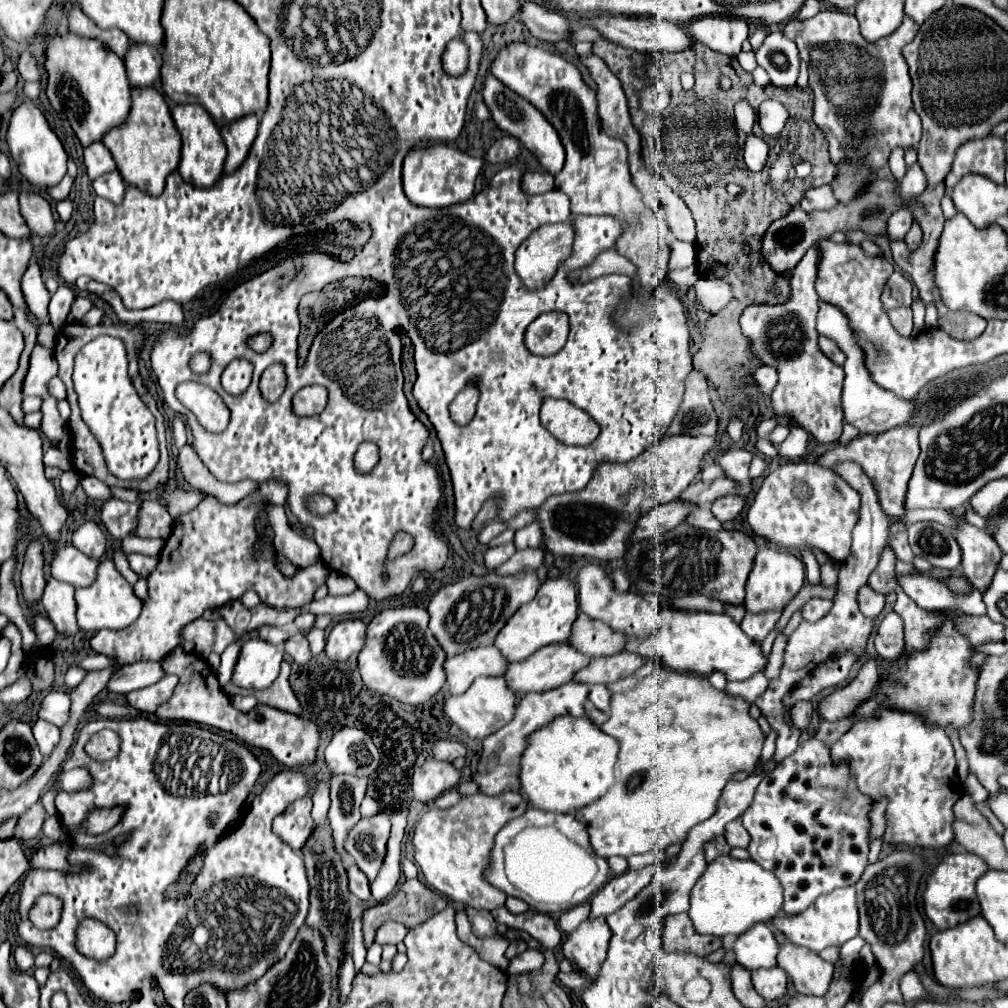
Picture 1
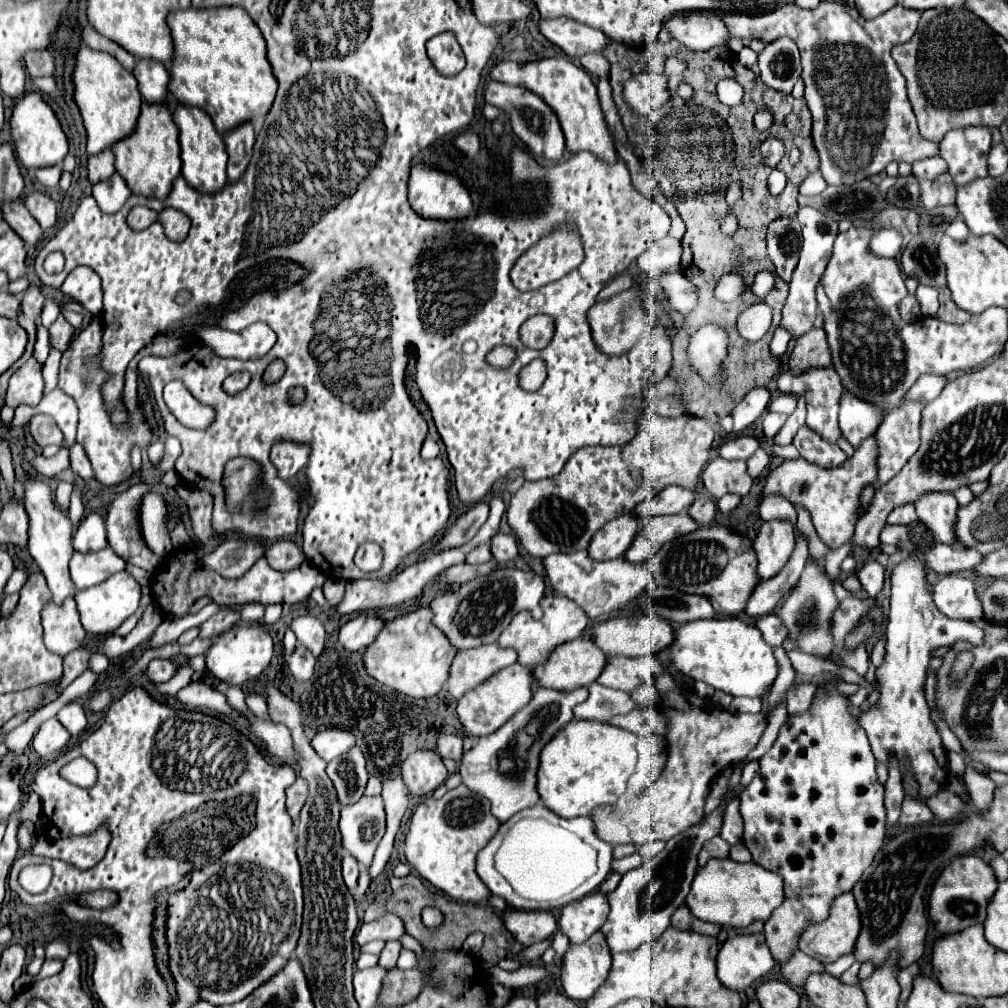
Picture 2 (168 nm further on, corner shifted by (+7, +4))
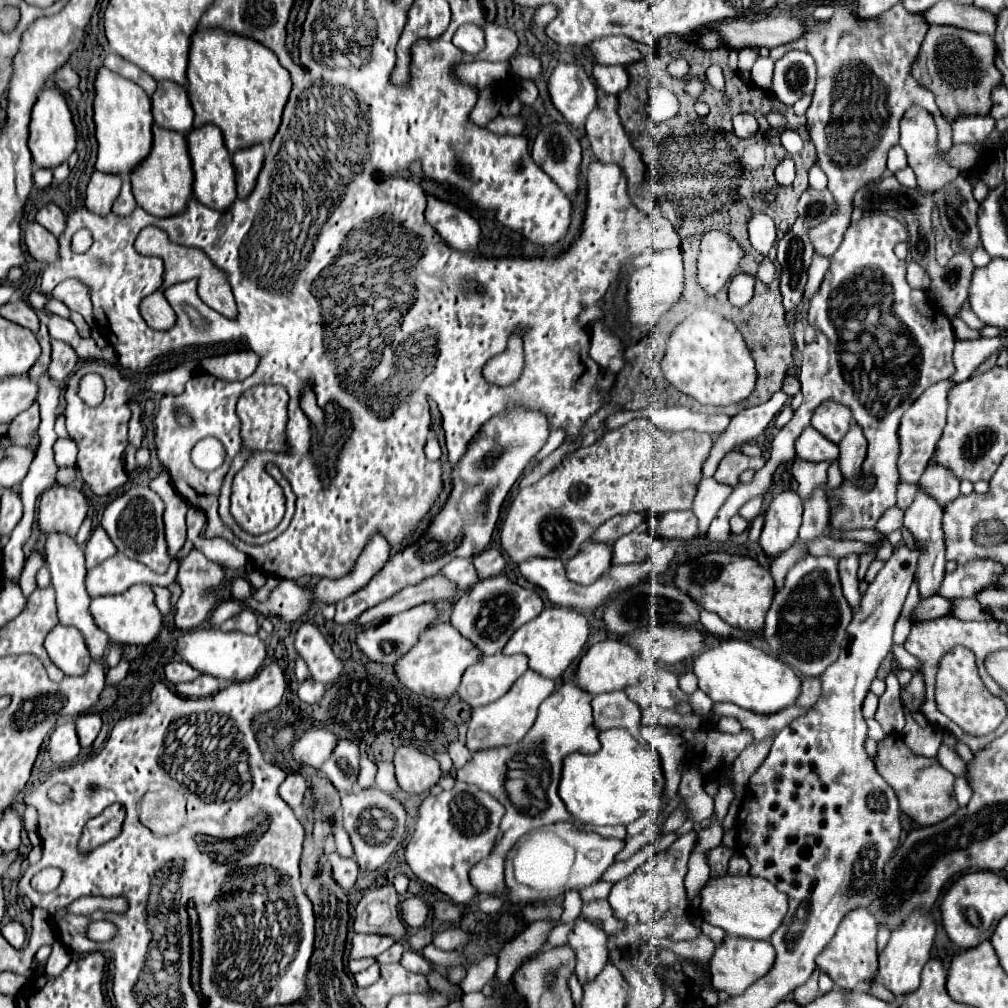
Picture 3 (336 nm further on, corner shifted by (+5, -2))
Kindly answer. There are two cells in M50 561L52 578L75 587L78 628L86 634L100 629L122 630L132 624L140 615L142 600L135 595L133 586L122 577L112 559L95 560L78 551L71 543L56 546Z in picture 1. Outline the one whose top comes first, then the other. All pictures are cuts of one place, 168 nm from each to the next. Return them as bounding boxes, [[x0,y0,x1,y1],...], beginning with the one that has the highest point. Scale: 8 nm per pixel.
[[50,543,99,587],[75,558,142,634]]

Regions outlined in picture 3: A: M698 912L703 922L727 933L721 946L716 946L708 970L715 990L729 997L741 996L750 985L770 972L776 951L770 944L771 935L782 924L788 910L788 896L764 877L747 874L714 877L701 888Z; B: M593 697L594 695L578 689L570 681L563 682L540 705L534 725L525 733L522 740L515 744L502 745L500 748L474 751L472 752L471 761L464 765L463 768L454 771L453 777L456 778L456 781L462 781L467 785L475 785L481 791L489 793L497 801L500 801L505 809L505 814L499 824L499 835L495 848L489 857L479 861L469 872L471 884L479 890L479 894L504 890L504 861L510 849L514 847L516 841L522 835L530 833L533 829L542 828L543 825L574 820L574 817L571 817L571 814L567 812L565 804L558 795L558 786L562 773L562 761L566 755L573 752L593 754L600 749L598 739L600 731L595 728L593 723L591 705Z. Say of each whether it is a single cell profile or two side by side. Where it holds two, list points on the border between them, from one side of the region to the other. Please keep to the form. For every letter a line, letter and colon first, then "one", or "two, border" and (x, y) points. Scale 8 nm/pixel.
A: two, border (727, 934), (748, 938), (769, 940)
B: one

